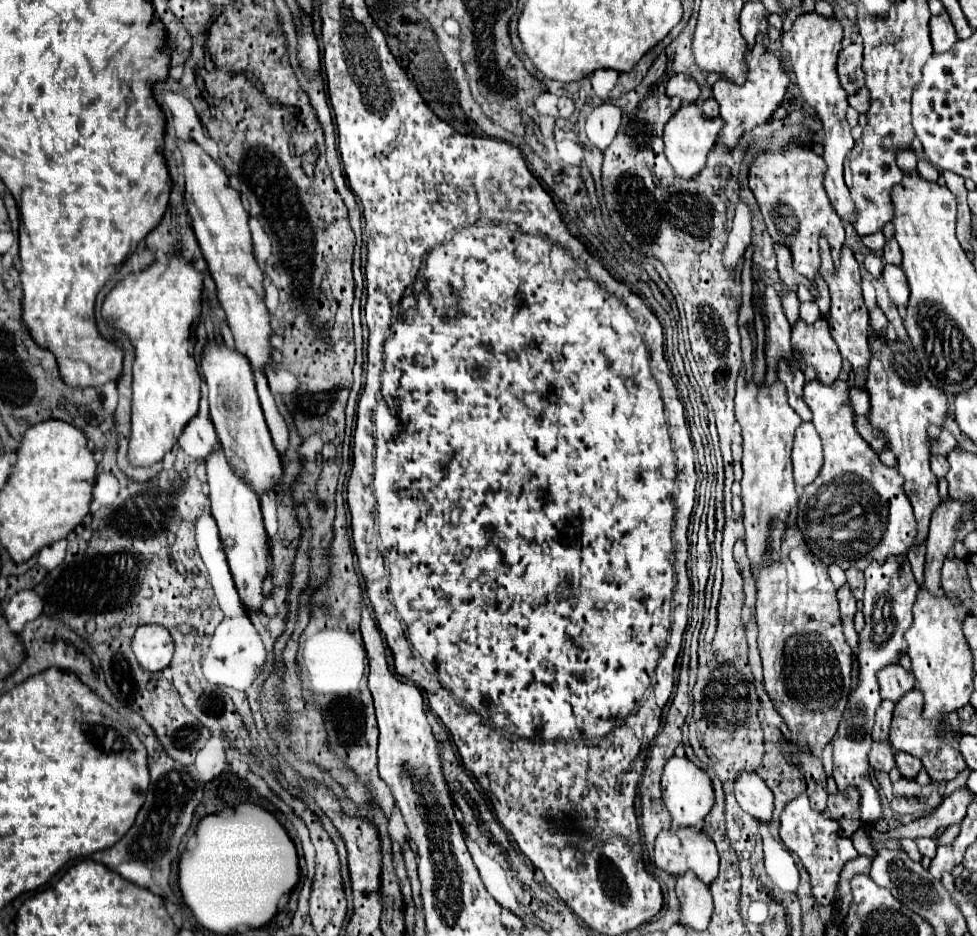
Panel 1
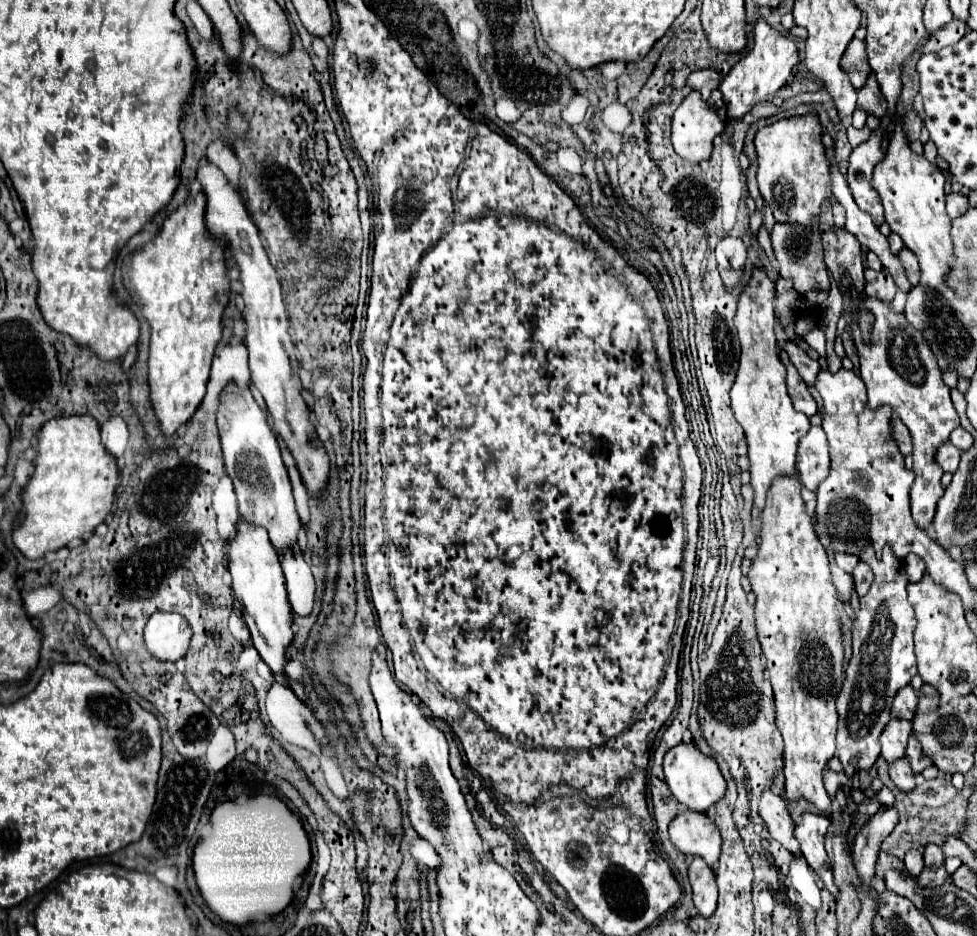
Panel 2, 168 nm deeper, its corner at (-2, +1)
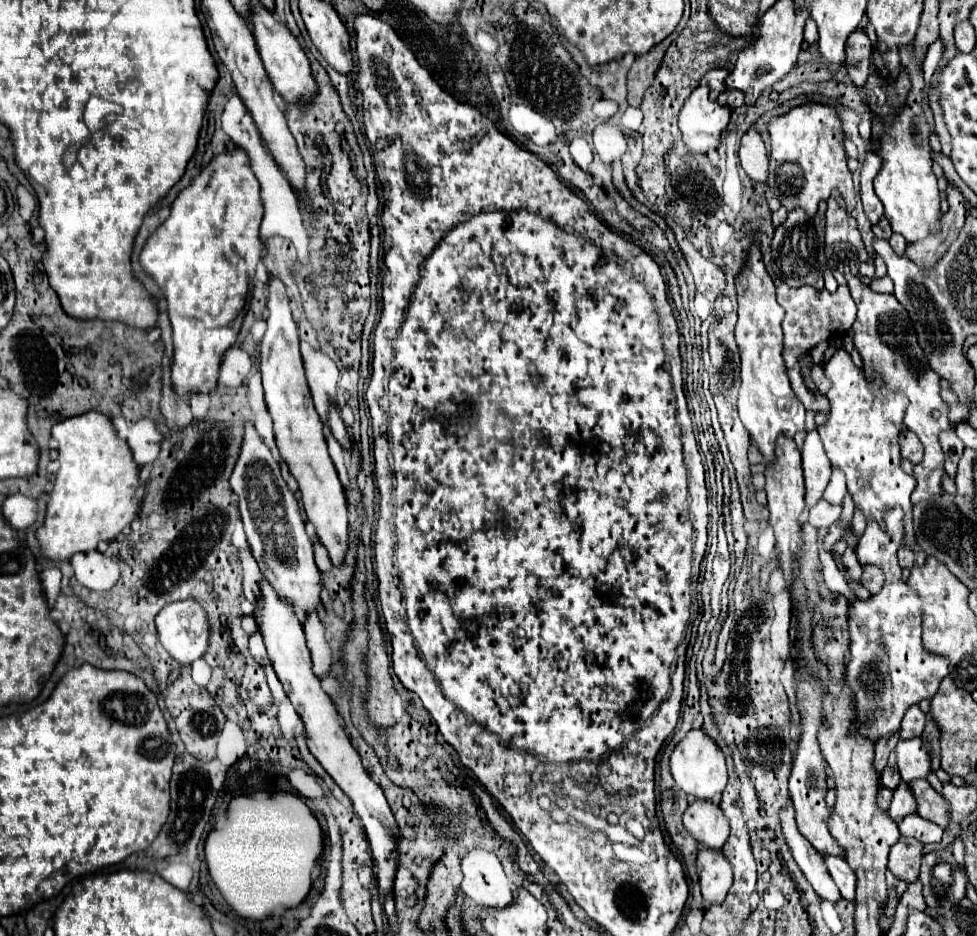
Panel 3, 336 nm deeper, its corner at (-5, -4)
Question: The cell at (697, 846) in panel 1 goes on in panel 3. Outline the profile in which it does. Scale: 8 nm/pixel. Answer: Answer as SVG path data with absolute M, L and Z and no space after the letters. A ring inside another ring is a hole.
M692 801L682 815L686 831L706 849L720 851L728 839L730 825L718 805L712 801Z

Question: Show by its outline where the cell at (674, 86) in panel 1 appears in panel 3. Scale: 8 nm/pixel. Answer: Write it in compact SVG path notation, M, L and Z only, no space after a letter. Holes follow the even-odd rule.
M712 69L704 75L708 87L710 87L710 99L714 101L722 91L724 91L724 79L728 77L726 69Z

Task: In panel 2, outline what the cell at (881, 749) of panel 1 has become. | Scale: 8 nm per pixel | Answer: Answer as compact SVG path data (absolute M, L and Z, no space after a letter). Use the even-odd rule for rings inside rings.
M903 758L897 760L897 762L891 762L889 776L891 776L893 784L903 792L911 792L915 788L915 774L913 774L909 762L903 760Z

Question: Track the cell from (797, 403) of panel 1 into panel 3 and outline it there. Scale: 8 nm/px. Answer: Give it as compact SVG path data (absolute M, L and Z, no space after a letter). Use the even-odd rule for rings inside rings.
M786 283L778 285L778 303L784 307L786 315L784 315L784 321L782 321L782 329L784 329L784 349L782 349L782 357L786 359L786 365L788 365L788 377L790 377L790 385L796 393L796 397L804 403L806 409L818 413L818 411L828 411L830 405L826 403L824 397L814 397L804 381L802 381L802 375L800 375L800 365L798 365L798 357L804 353L804 351L810 351L814 345L818 345L820 341L828 341L830 337L836 337L836 335L842 335L844 331L848 331L854 323L854 317L856 317L856 305L852 301L852 295L848 291L848 285L840 285L838 291L832 295L828 293L826 289L822 291L816 291L814 287L810 285L804 285L804 287L790 287Z

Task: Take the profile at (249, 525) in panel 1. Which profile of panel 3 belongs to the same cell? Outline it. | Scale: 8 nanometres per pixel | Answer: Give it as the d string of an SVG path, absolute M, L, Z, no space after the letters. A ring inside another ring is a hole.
M262 579L260 581L260 597L258 597L258 631L264 639L264 647L266 647L266 655L270 665L274 667L286 695L290 697L294 709L298 711L298 715L302 717L304 729L306 729L306 737L308 737L308 747L310 753L320 761L320 765L326 769L326 773L340 785L340 789L350 797L354 811L360 815L362 825L366 829L368 841L370 841L370 849L372 855L380 867L378 871L378 889L380 889L380 901L384 903L384 897L392 891L394 885L394 861L398 857L396 853L396 841L398 841L398 825L394 821L394 815L386 803L386 797L380 789L378 783L374 783L362 761L360 755L356 753L356 749L352 747L346 729L342 727L342 723L338 721L336 709L332 699L322 691L318 677L312 673L310 667L310 651L306 647L306 639L304 639L304 631L300 625L298 615L294 613L294 609L290 609L290 603L286 599L282 599L274 587Z

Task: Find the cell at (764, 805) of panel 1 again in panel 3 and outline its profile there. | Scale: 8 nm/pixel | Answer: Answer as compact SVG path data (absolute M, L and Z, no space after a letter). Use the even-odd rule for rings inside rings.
M794 807L780 809L780 823L782 823L782 835L786 839L786 845L792 851L792 857L796 859L798 867L802 869L804 877L810 881L818 897L828 901L838 901L840 893L834 881L830 879L830 873L822 861L822 855L808 843L808 839L798 831L794 821Z

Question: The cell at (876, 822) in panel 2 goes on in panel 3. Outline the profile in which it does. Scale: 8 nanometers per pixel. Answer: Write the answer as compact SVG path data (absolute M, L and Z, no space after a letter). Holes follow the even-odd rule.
M902 781L902 783L898 785L898 789L894 791L894 799L892 799L892 805L890 805L890 809L888 809L888 815L890 815L896 823L900 823L900 821L902 821L906 815L910 815L910 813L916 813L914 795L910 793L908 785Z

